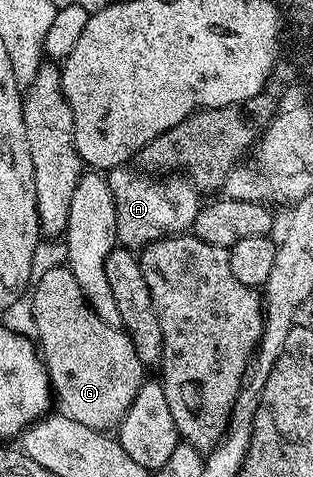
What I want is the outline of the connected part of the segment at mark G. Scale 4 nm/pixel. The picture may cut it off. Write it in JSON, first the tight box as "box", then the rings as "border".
{"box":[32,264,144,432],"border":[[[60,264],[60,266],[50,266],[42,275],[37,275],[36,281],[32,286],[32,316],[36,316],[36,346],[42,356],[42,363],[46,366],[46,375],[50,378],[50,385],[52,387],[53,397],[60,405],[61,413],[65,414],[67,418],[76,420],[80,424],[84,424],[88,428],[93,430],[100,430],[103,432],[109,431],[109,426],[112,428],[117,427],[122,418],[129,410],[129,406],[133,404],[133,400],[136,398],[136,394],[144,381],[144,367],[140,356],[136,356],[136,348],[132,344],[132,340],[126,335],[126,331],[116,328],[110,328],[107,324],[104,324],[103,320],[97,316],[93,308],[86,302],[85,294],[80,290],[80,285],[76,284],[76,278],[69,270],[66,264]]]}

